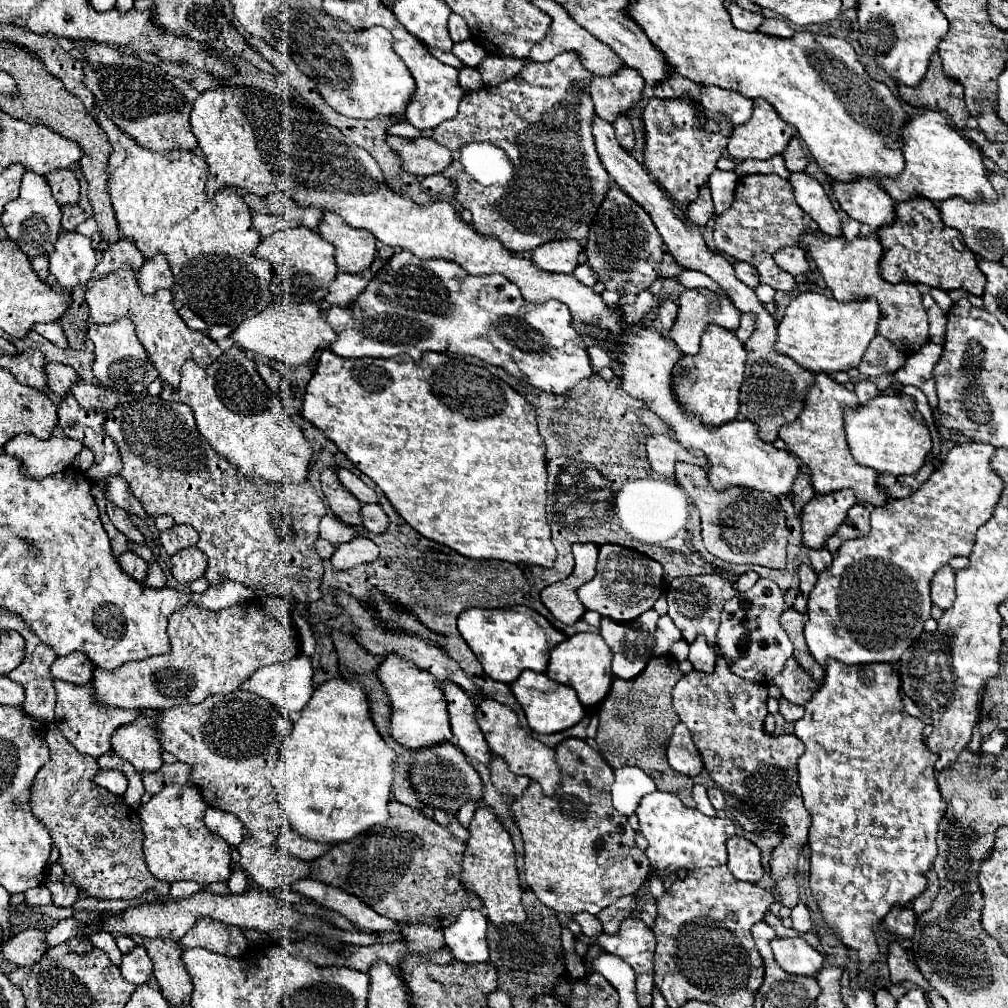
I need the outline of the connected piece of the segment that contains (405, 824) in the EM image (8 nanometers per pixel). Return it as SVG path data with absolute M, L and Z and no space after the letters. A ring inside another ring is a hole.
M397 800L389 802L389 814L391 816L385 824L373 826L365 834L359 834L359 838L343 842L341 846L333 846L327 854L313 860L309 878L341 886L361 898L365 904L369 904L377 914L403 924L429 924L443 930L451 926L463 910L481 908L481 898L477 894L469 894L469 890L465 890L459 880L465 842L449 838L449 834L445 834L445 828L439 826L435 820L423 816L421 810L415 810Z

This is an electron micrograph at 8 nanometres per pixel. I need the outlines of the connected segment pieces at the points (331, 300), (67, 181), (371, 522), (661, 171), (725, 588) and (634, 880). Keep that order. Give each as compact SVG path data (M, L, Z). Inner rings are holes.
M365 270L365 274L357 274L357 278L349 274L337 274L337 278L329 284L329 294L321 302L321 310L325 312L331 306L349 306L365 290L365 284L371 282L373 276L375 274L371 270Z
M57 170L53 174L47 174L45 180L59 206L79 202L79 182L71 170Z
M361 504L361 518L363 518L363 526L369 532L383 532L389 522L379 504Z
M653 96L643 110L643 128L645 168L675 202L683 204L691 204L699 196L701 186L709 184L709 176L717 170L717 160L723 156L733 134L733 124L725 114L709 118L705 110L697 110L689 96L669 100Z
M705 574L705 576L681 576L669 582L667 586L667 602L669 602L669 618L681 630L683 638L691 644L699 634L703 634L711 648L717 650L717 628L719 618L725 602L737 596L733 584L719 574Z
M567 738L555 746L555 762L561 772L561 786L557 786L553 796L545 796L539 784L531 782L511 804L515 824L525 844L525 882L547 908L559 914L599 914L617 898L635 894L641 888L649 876L649 860L645 852L635 846L635 830L629 826L627 818L611 804L615 774L601 754L581 738Z

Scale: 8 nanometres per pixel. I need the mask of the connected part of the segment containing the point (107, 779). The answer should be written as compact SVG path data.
M99 770L99 774L97 774L97 778L95 778L95 782L99 784L99 786L103 786L103 788L107 788L109 792L113 792L113 794L117 794L121 796L121 794L125 794L128 787L128 780L126 776L119 772L119 770Z

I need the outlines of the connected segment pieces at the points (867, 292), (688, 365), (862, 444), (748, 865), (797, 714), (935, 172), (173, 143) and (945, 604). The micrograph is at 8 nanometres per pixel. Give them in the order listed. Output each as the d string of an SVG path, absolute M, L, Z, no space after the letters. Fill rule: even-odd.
M817 232L805 234L805 238L801 238L801 248L807 250L813 262L817 264L835 300L861 302L865 298L875 298L879 302L881 308L879 334L891 340L897 346L897 350L901 350L905 356L917 352L921 346L929 342L929 324L927 312L921 304L921 292L917 290L915 284L909 282L889 284L887 280L881 278L879 270L883 260L883 248L877 242L877 238L855 238L853 242L845 242L843 236L833 238L823 232Z
M711 324L701 338L699 354L685 354L673 366L671 388L677 396L677 402L681 402L679 408L687 416L695 414L707 428L733 422L739 414L739 390L743 384L745 356L745 348L733 332Z
M901 392L881 394L867 402L867 406L847 410L845 432L849 450L859 464L893 476L915 474L925 464L925 458L933 448L933 438L921 412L917 410L915 398Z
M733 836L727 840L727 854L729 854L727 868L737 880L755 882L763 876L761 852L753 842L741 836Z
M779 698L779 712L785 716L785 720L797 722L797 720L803 716L805 708L803 708L803 706L797 706L797 704L791 704L791 702L785 700L785 698Z
M925 110L921 116L909 118L907 130L903 132L903 156L905 156L905 172L897 178L881 178L881 186L889 192L889 196L897 202L907 202L913 198L927 198L943 202L953 196L961 196L967 202L997 202L997 192L989 182L989 170L983 162L983 150L959 134L955 126L949 126L949 120L937 110Z
M81 42L83 46L83 84L91 90L99 110L105 110L107 118L113 120L137 146L171 152L171 150L197 150L197 138L189 126L189 114L193 100L199 96L191 84L163 70L155 62L141 60L139 56L125 54L113 46L99 42Z
M943 566L931 582L931 600L941 610L949 610L955 602L955 574L951 566Z

